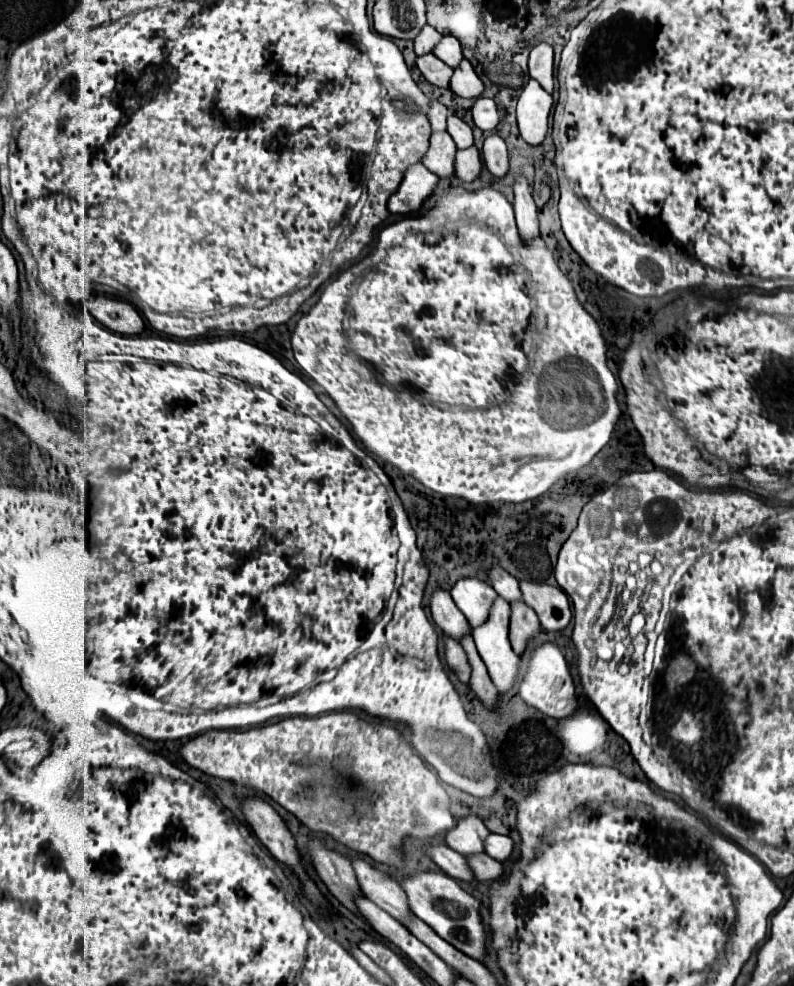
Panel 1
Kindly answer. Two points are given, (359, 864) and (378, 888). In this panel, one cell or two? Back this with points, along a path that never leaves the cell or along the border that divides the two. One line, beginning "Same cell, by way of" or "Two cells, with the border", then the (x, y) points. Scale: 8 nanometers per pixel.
Same cell, by way of (371, 880)

